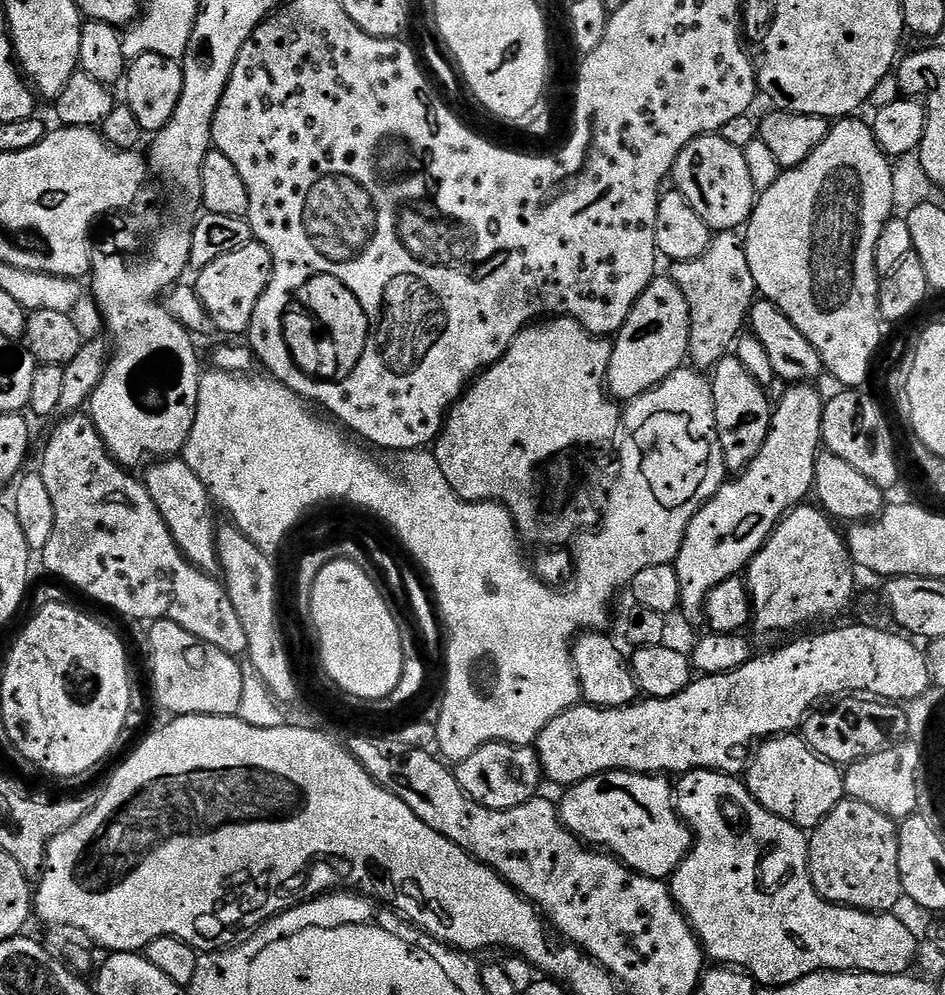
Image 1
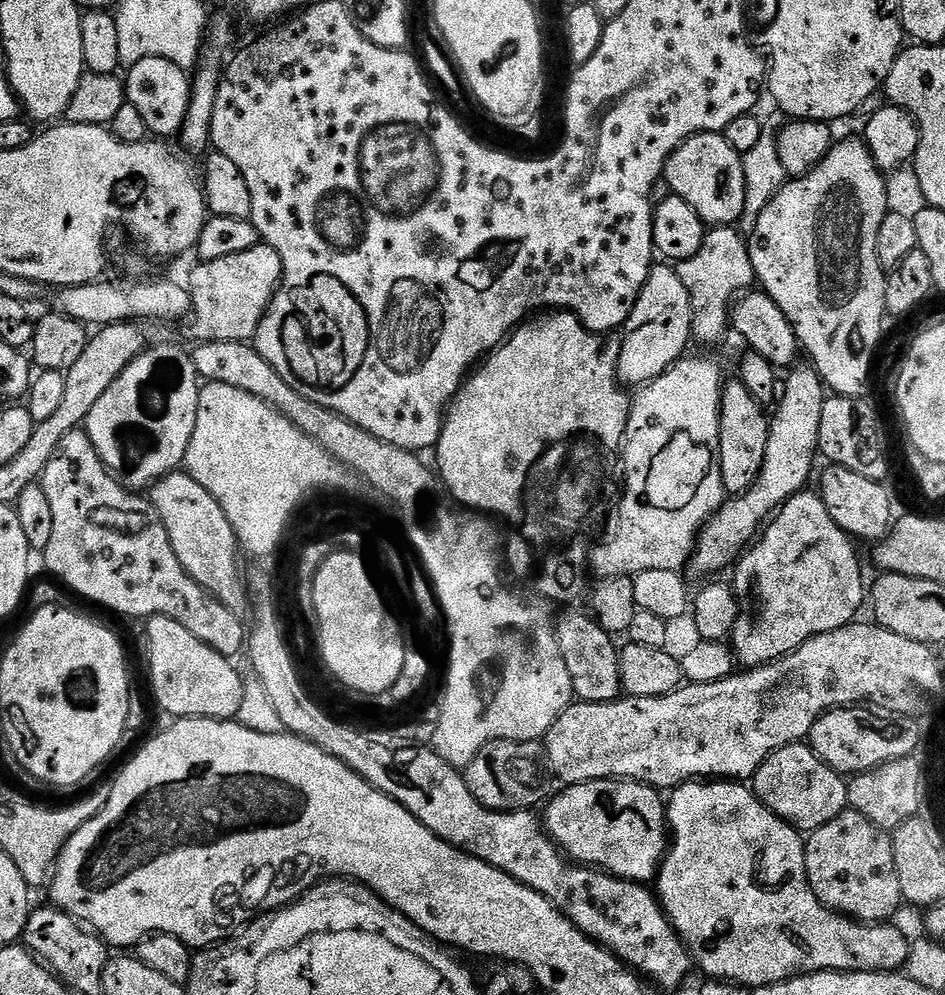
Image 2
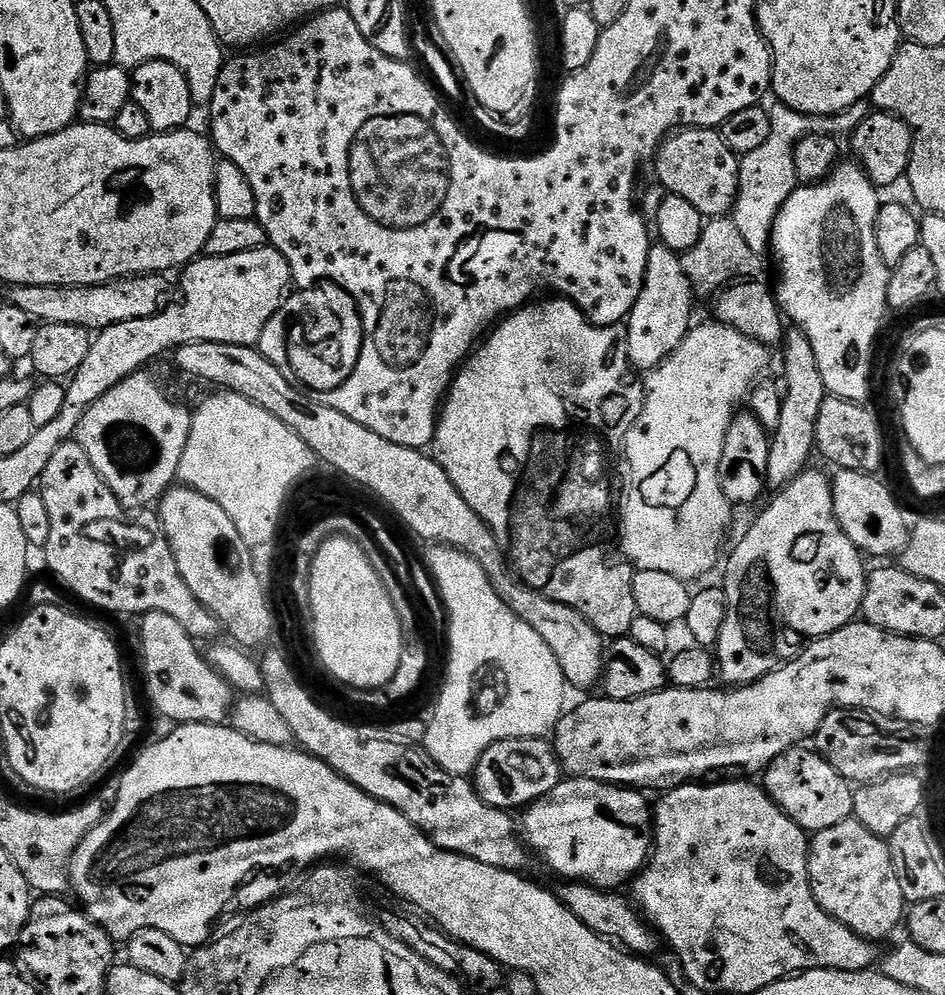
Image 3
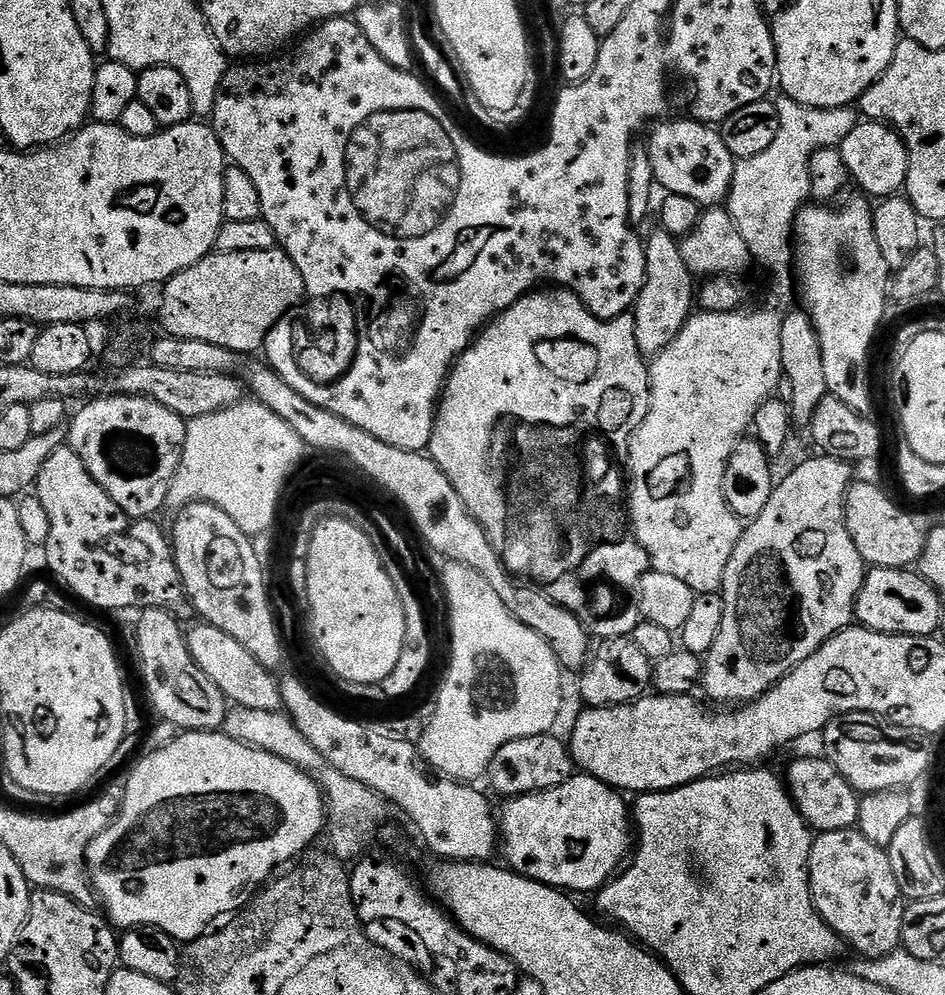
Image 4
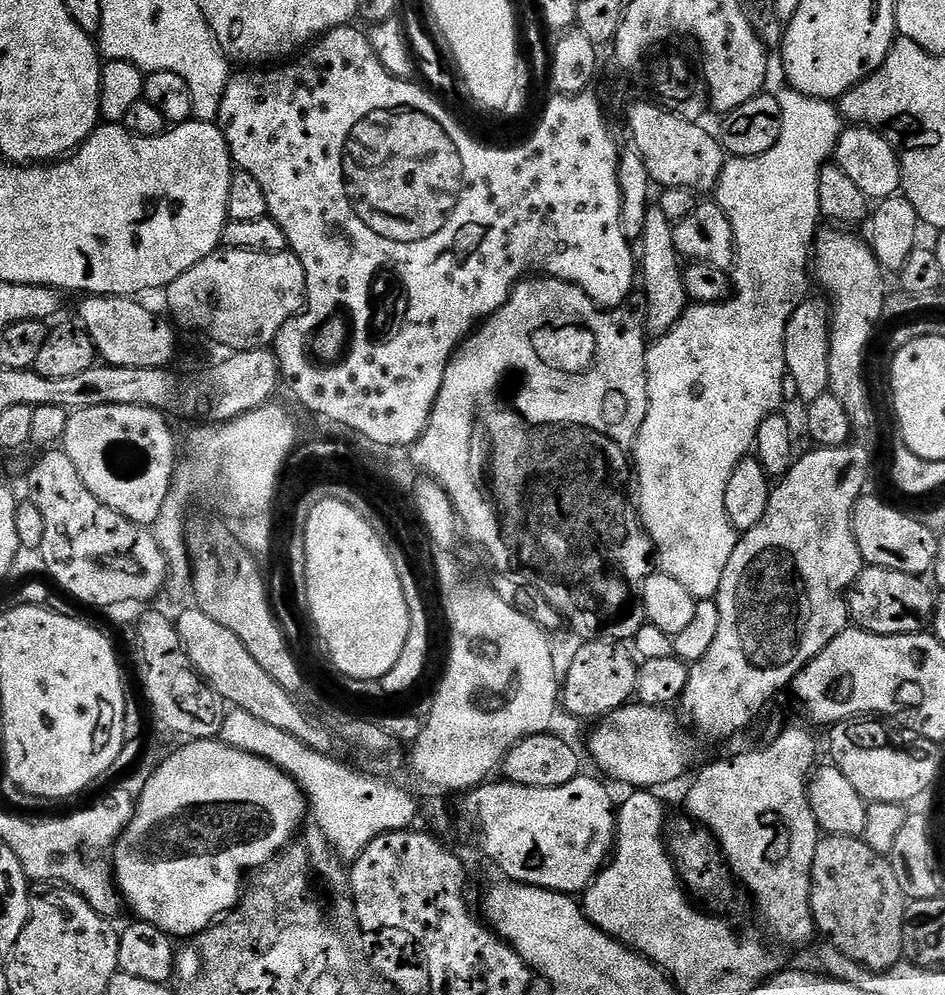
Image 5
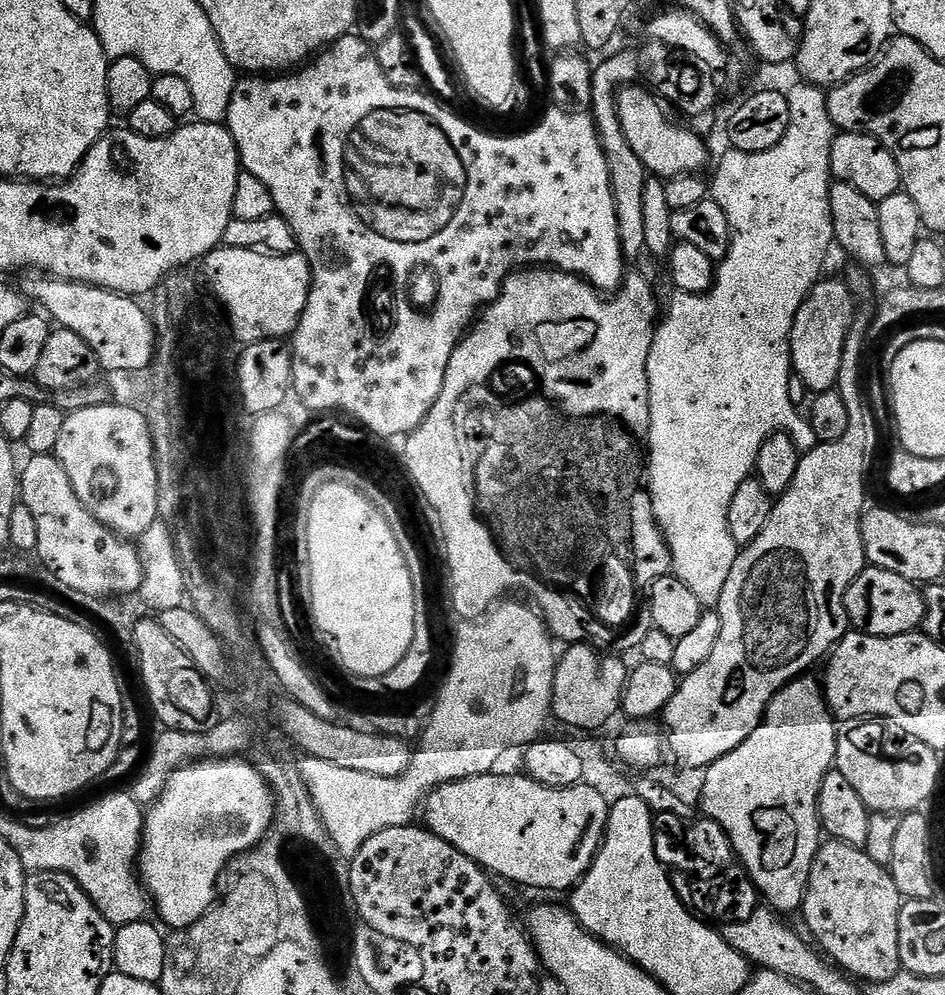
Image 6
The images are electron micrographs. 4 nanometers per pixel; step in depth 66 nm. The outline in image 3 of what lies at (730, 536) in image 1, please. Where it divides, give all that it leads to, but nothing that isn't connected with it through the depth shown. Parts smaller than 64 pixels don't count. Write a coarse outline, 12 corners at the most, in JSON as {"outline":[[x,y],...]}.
{"outline":[[810,338],[782,341],[788,392],[770,443],[779,490],[809,467],[826,395]]}

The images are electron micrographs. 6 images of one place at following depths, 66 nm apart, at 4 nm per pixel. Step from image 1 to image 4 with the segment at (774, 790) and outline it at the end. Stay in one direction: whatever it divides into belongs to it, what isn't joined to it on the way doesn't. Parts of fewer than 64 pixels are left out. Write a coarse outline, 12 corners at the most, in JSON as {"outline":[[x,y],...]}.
{"outline":[[828,759],[794,761],[786,787],[817,833],[852,828],[861,797]]}

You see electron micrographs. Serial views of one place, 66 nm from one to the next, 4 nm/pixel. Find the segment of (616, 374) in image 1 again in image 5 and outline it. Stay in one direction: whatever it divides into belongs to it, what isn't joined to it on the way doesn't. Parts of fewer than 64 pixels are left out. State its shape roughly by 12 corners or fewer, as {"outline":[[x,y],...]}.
{"outline":[[649,207],[638,264],[646,328],[663,334],[690,306],[674,224]]}

